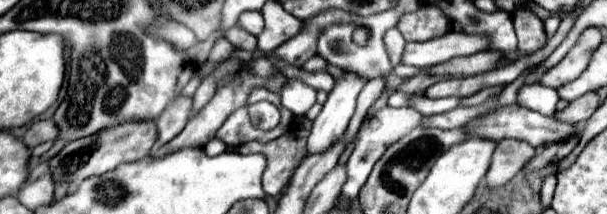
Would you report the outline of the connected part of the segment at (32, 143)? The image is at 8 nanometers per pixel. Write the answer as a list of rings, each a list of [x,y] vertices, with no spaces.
[[[47,119],[47,121],[35,121],[35,123],[27,129],[27,133],[23,135],[23,143],[25,143],[29,149],[33,149],[33,147],[37,147],[39,143],[51,141],[51,139],[55,139],[55,137],[57,137],[57,125],[55,125],[51,119]]]

